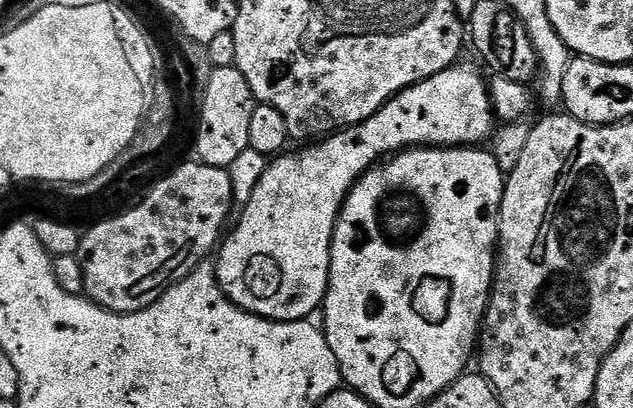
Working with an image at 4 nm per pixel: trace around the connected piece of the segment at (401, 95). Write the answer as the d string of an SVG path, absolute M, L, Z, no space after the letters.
M461 65L448 66L443 72L399 91L396 96L383 104L383 108L379 108L379 112L375 112L375 116L363 120L358 126L351 126L347 130L314 141L304 148L297 148L294 154L289 154L290 152L282 153L266 165L259 184L255 184L255 192L251 192L251 200L247 200L247 204L240 211L241 219L238 220L233 234L226 233L224 235L223 241L215 254L217 279L221 285L221 290L240 310L245 310L248 314L257 314L261 318L270 318L273 322L304 322L309 312L323 306L325 294L329 291L329 265L331 264L331 248L333 247L333 233L337 227L337 218L341 215L341 209L345 207L345 198L353 191L353 186L366 172L373 169L382 160L410 148L473 148L478 144L485 144L490 141L495 130L495 125L493 126L495 115L493 105L489 99L487 78L484 78L475 67Z

